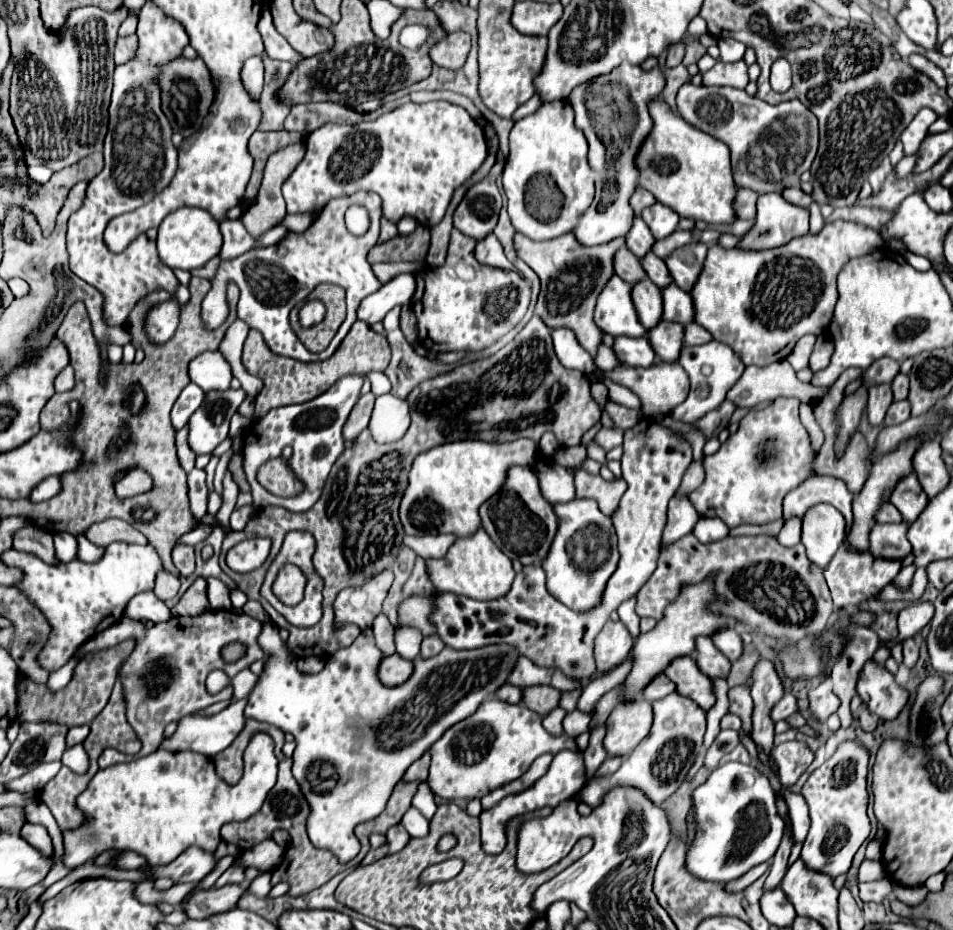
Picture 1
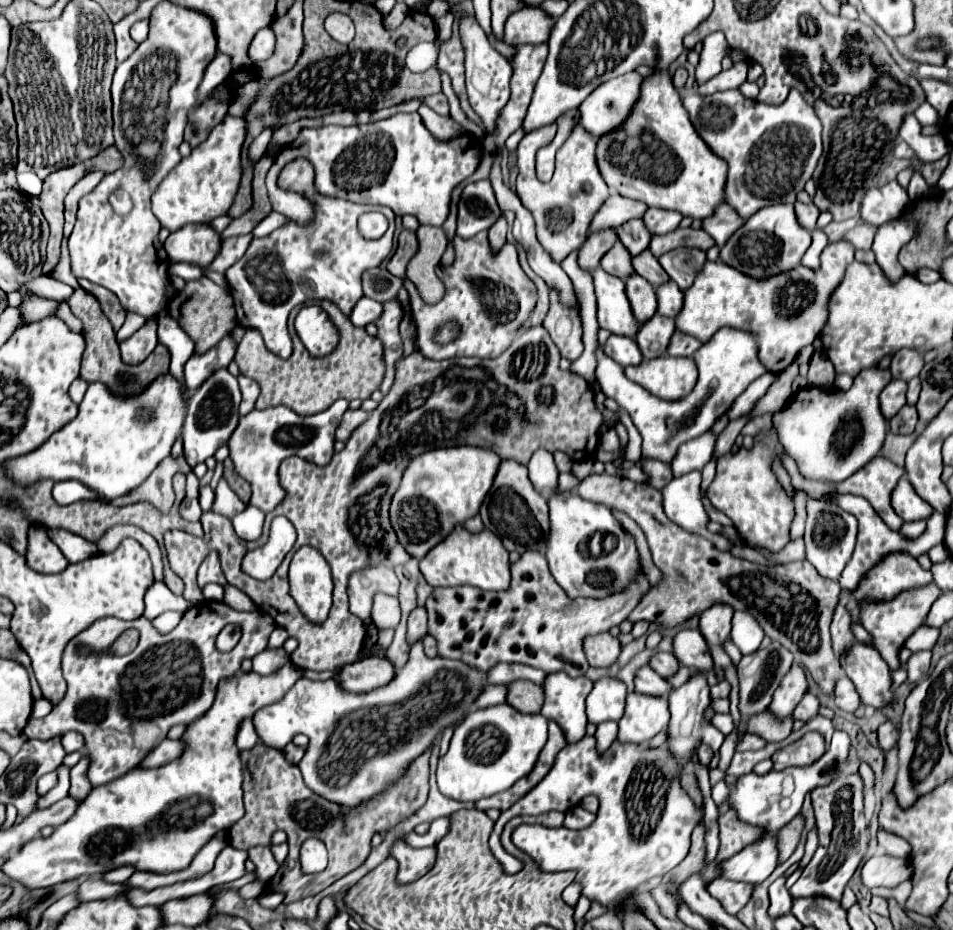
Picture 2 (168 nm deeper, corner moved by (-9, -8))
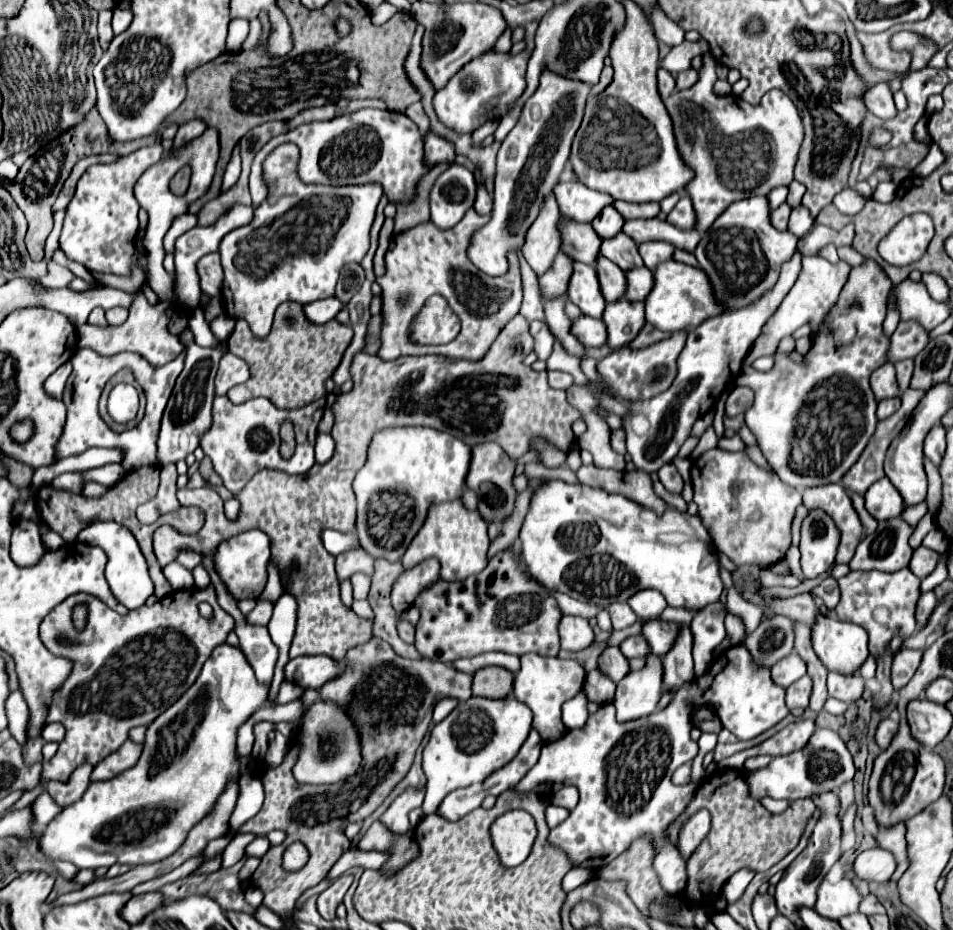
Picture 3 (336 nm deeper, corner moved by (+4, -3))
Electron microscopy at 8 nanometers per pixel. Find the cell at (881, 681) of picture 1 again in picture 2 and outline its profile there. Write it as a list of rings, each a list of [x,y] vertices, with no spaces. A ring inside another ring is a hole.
[[[858,642],[858,646],[854,646],[846,658],[842,658],[842,668],[854,682],[864,706],[880,710],[894,702],[890,668],[874,646]]]

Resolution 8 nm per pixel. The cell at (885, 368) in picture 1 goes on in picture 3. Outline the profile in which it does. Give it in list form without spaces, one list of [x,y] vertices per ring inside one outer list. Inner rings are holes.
[[[899,321],[895,333],[891,335],[889,361],[915,357],[929,343],[929,333],[917,321]]]

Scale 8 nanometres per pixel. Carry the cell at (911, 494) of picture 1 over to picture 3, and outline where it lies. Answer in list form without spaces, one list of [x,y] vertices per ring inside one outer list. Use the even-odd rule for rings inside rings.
[[[887,477],[879,479],[877,483],[873,483],[867,489],[865,509],[877,521],[887,521],[887,519],[893,519],[893,517],[901,515],[901,511],[903,511],[901,495],[897,493],[897,489],[893,489],[893,485]]]

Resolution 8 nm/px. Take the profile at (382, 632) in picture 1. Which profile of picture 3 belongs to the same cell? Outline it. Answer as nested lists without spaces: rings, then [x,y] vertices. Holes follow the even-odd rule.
[[[353,573],[353,575],[351,575],[351,583],[353,583],[355,599],[367,599],[369,585],[371,585],[369,575],[365,575],[365,573]]]

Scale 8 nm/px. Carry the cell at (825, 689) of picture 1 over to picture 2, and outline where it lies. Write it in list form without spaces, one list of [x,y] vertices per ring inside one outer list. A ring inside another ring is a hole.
[[[844,674],[834,686],[834,704],[838,710],[850,712],[850,714],[860,706],[860,696],[858,696],[854,684],[850,682],[850,678]]]

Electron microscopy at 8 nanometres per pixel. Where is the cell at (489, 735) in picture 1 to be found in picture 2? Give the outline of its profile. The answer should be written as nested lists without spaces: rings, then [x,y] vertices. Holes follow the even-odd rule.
[[[510,704],[472,710],[454,728],[450,748],[446,756],[442,756],[438,762],[438,770],[436,770],[438,788],[446,798],[452,798],[458,802],[478,802],[480,798],[488,798],[492,794],[504,792],[510,786],[514,786],[514,782],[518,782],[520,778],[524,778],[534,770],[546,740],[548,740],[548,720],[542,714],[522,714],[514,710]]]

